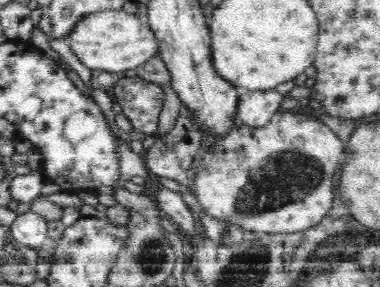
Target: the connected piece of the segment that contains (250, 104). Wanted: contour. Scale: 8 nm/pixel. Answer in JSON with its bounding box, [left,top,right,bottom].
[236,87,285,127]

